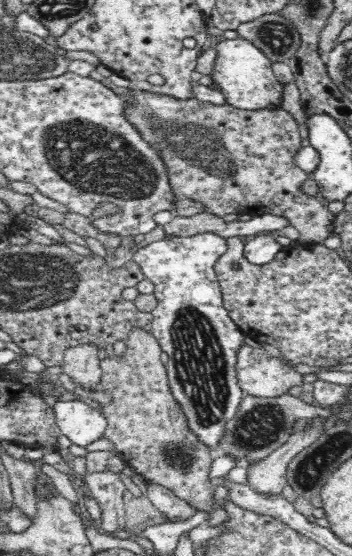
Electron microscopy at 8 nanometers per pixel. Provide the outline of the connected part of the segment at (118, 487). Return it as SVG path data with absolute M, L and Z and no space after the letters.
M112 471L89 472L84 476L83 485L99 502L103 516L98 528L115 532L125 528L123 492L126 490L119 474Z

